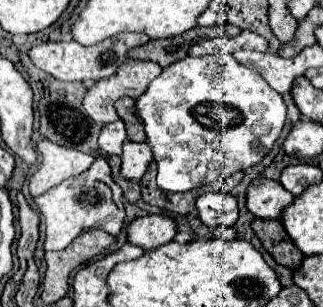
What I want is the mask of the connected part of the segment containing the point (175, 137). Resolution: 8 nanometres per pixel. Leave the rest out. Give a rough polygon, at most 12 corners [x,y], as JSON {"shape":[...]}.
{"shape":[[223,53],[165,67],[135,101],[157,185],[253,167],[287,115]]}

